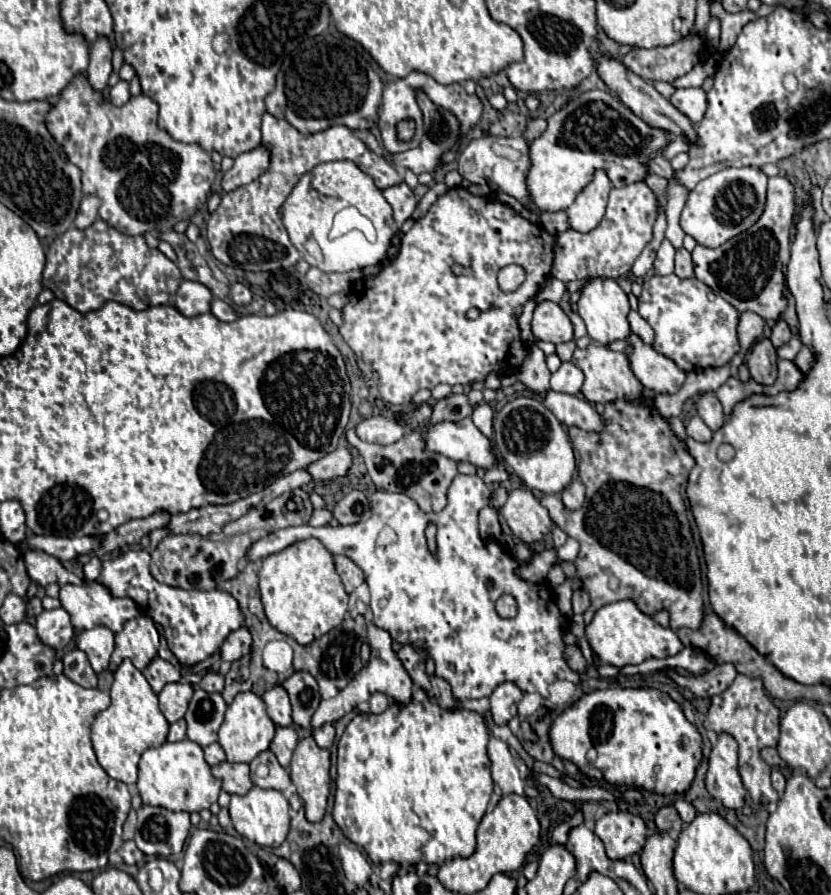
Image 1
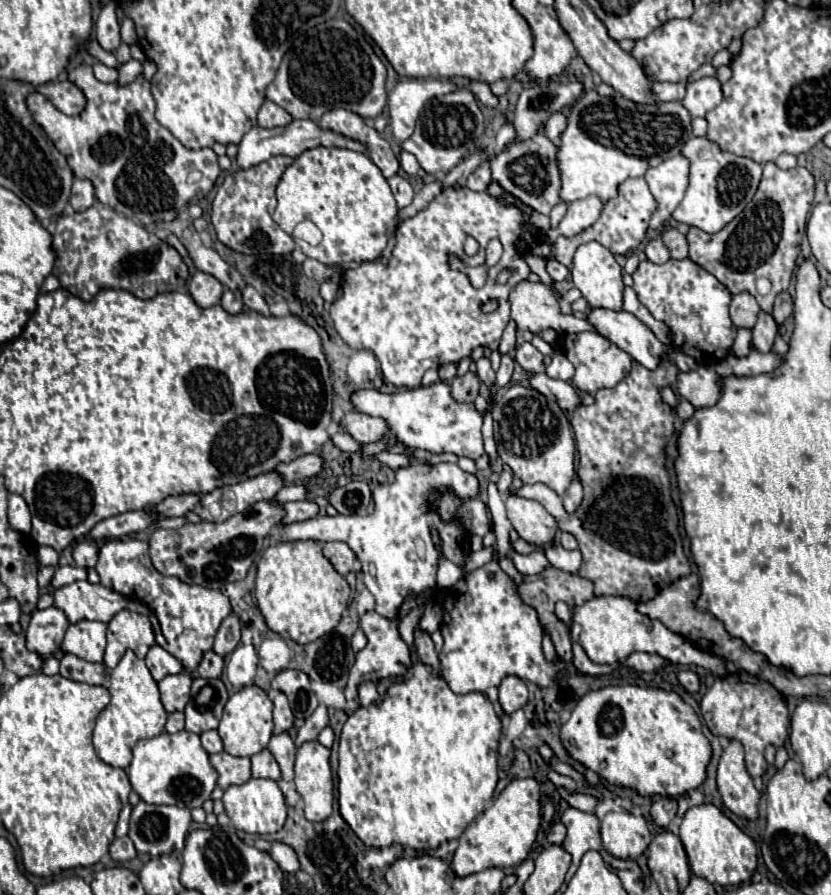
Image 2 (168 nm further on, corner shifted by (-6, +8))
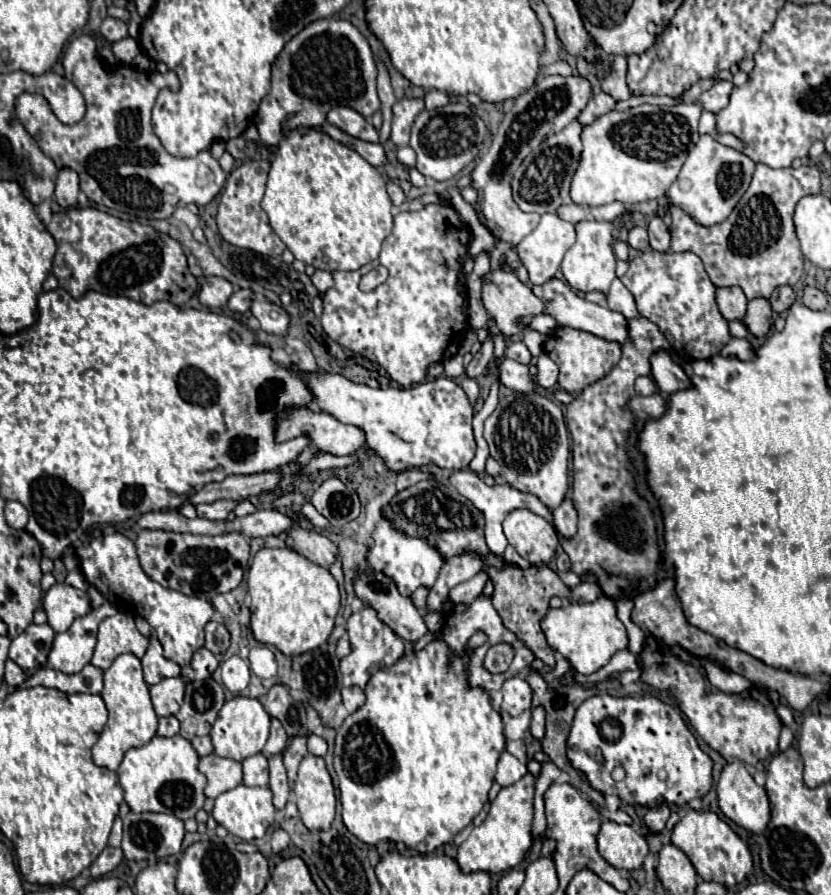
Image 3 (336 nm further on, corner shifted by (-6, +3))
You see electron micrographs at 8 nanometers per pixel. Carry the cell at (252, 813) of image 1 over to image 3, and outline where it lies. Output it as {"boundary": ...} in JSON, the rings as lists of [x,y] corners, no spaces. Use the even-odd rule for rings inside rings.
{"boundary":[[[237,785],[231,791],[221,793],[215,799],[215,809],[211,813],[219,825],[223,825],[231,835],[243,839],[243,841],[253,841],[265,837],[265,833],[273,827],[275,823],[275,807],[273,807],[273,795],[269,787],[247,787],[247,785]]]}

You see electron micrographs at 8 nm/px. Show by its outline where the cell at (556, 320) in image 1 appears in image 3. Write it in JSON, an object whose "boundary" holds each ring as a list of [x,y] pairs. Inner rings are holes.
{"boundary":[[[501,269],[491,271],[485,277],[483,305],[485,305],[487,313],[497,321],[497,327],[501,329],[501,333],[509,335],[509,337],[511,335],[519,335],[521,331],[525,331],[535,315],[545,313],[545,303],[531,291],[531,287],[521,283],[515,277],[515,273],[507,273],[507,271],[501,271]]]}

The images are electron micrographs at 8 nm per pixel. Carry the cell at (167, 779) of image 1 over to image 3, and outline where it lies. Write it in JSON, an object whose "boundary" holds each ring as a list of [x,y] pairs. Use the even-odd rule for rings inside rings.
{"boundary":[[[181,735],[175,737],[153,737],[149,743],[145,743],[143,747],[135,747],[131,751],[125,753],[123,763],[117,769],[119,775],[119,783],[125,791],[125,801],[129,803],[131,811],[155,811],[155,813],[173,813],[179,819],[191,819],[195,817],[195,813],[203,807],[205,803],[205,785],[207,785],[207,777],[199,771],[199,755],[193,749],[191,741],[183,739]]]}

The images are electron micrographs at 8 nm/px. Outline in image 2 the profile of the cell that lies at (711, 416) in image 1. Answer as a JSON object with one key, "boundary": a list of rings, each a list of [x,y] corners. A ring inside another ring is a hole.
{"boundary":[[[697,366],[689,372],[677,374],[677,392],[695,408],[713,406],[719,400],[719,384],[713,366]]]}

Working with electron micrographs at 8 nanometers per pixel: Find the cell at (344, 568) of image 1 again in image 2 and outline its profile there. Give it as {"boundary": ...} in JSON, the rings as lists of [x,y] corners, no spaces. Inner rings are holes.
{"boundary":[[[325,542],[323,554],[339,574],[345,576],[349,570],[353,570],[353,556],[355,554],[345,542]]]}

